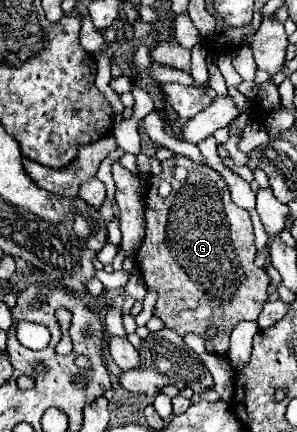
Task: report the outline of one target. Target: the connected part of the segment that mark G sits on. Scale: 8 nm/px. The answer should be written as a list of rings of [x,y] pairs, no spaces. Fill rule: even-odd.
[[[176,155],[170,159],[170,165],[176,167],[186,167],[188,177],[180,187],[176,187],[166,199],[158,195],[158,183],[170,181],[174,183],[172,173],[160,173],[154,175],[152,187],[146,193],[146,235],[144,241],[138,249],[136,267],[146,283],[148,289],[158,293],[156,305],[154,305],[154,317],[162,319],[166,327],[174,329],[178,335],[188,335],[194,333],[206,341],[206,351],[212,355],[226,355],[230,345],[230,331],[240,323],[240,321],[256,321],[264,303],[268,301],[268,285],[270,277],[264,269],[258,269],[254,265],[256,257],[256,247],[254,247],[254,233],[252,233],[252,221],[246,209],[240,209],[232,203],[230,199],[230,189],[216,173],[214,169],[194,163],[188,157]],[[210,327],[216,327],[216,335],[208,337],[206,331]]]

